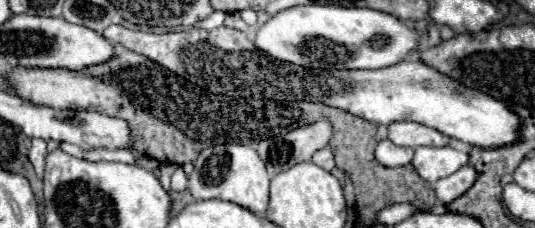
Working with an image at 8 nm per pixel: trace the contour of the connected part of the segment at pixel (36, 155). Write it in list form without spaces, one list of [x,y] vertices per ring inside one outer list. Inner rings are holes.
[[[32,140],[32,148],[30,148],[30,162],[34,164],[34,170],[36,170],[36,174],[42,178],[42,174],[44,174],[44,160],[46,160],[46,154],[48,154],[48,150],[46,150],[46,142],[44,140]]]

